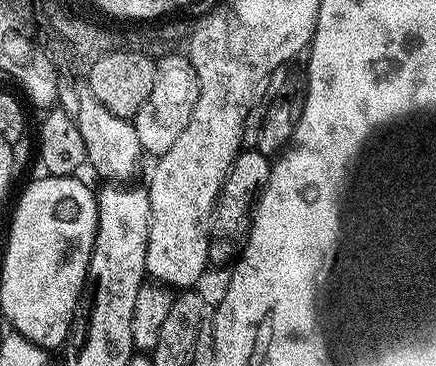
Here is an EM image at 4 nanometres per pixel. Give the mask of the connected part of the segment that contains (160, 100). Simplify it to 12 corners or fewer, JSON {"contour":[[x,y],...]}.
{"contour":[[186,55],[158,60],[133,123],[158,158],[193,118],[199,83]]}

